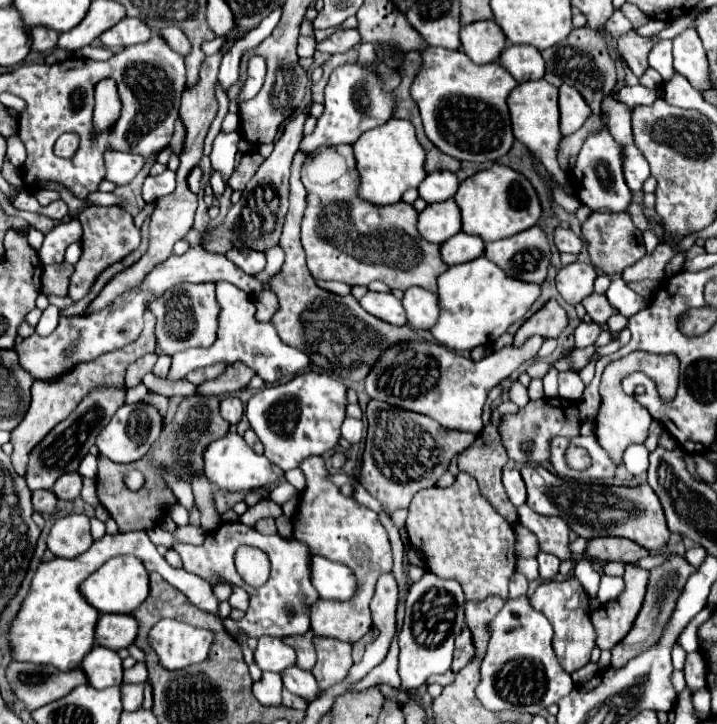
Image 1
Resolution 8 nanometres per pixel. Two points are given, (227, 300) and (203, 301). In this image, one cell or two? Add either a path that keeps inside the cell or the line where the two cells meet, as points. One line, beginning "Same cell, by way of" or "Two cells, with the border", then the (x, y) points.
Two cells, with the border (171, 357), (178, 352), (183, 352), (190, 348), (208, 347), (214, 344), (217, 338), (217, 317), (219, 314), (219, 306), (215, 297), (215, 283)

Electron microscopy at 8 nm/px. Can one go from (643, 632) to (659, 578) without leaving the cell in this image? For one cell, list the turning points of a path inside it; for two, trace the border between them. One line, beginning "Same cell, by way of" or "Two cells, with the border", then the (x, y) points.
Same cell, by way of (655, 607)

